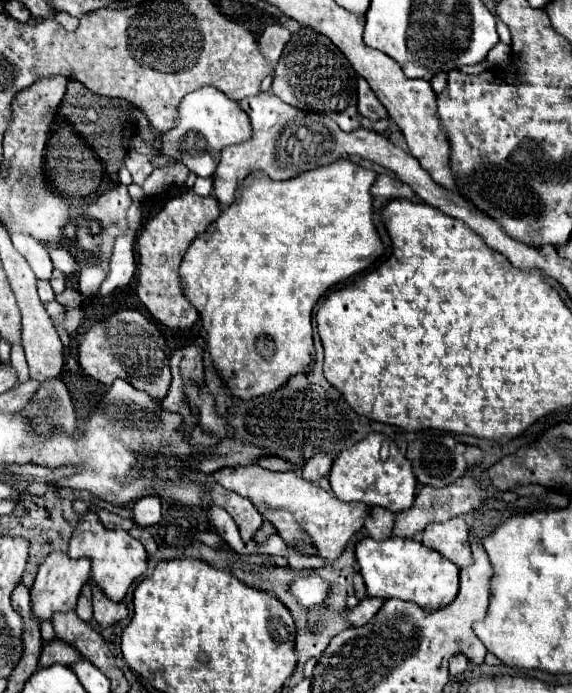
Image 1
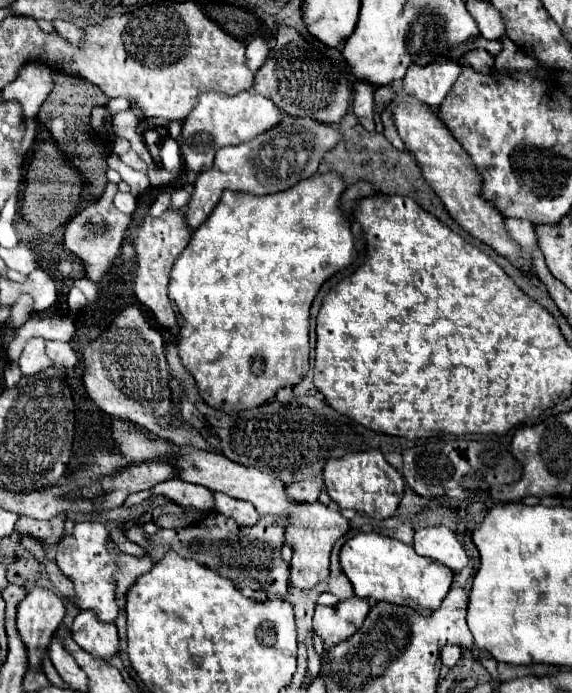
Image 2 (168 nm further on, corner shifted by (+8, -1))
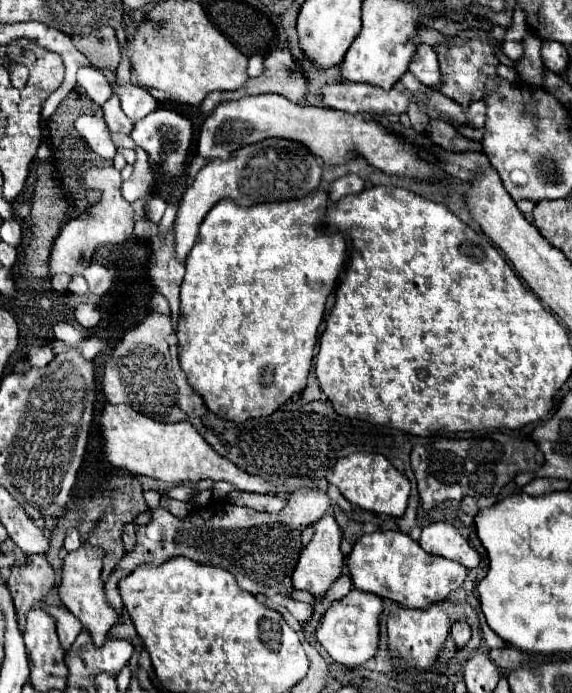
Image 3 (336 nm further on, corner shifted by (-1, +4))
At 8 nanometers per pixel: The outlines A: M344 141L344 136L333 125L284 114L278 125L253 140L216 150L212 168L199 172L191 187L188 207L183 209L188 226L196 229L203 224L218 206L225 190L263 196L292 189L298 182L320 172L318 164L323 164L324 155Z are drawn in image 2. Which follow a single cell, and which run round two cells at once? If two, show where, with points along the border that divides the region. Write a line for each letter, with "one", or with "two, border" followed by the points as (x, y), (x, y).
A: one

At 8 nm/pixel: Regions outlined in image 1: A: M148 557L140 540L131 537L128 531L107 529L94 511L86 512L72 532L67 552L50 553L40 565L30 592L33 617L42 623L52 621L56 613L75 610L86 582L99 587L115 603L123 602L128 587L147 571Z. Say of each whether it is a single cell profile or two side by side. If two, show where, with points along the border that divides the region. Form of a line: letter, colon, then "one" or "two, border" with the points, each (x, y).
A: two, border (67, 552), (66, 554), (69, 557), (75, 559), (86, 557), (89, 560), (89, 581)

